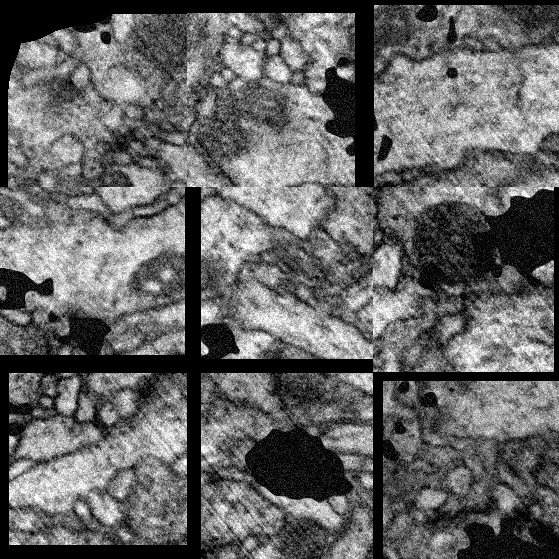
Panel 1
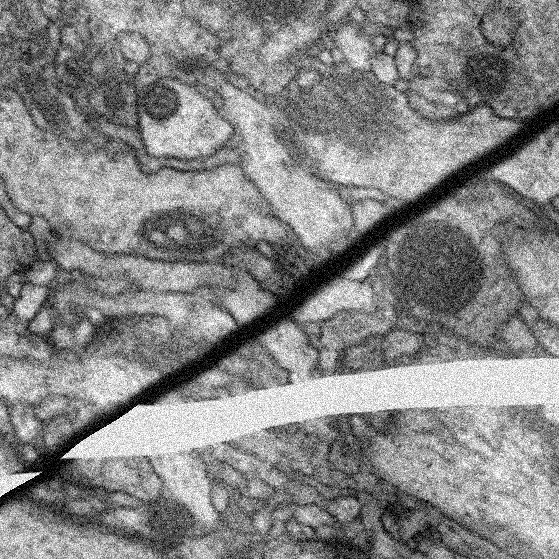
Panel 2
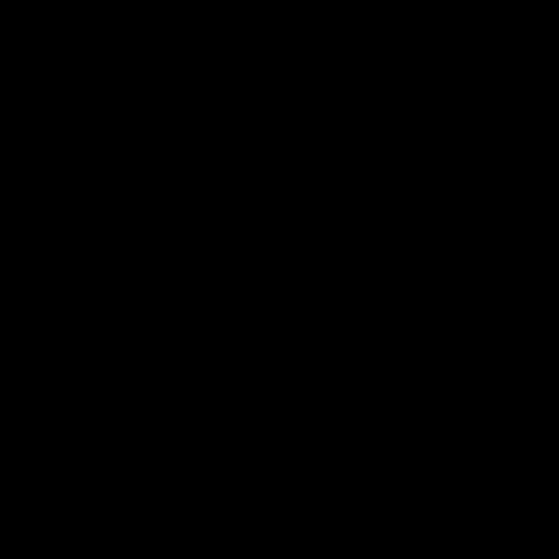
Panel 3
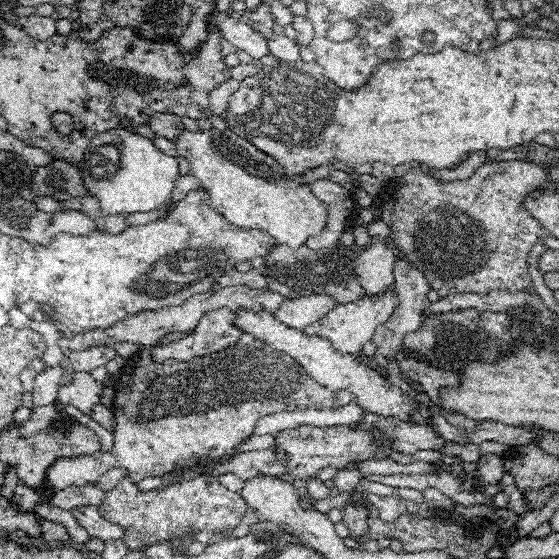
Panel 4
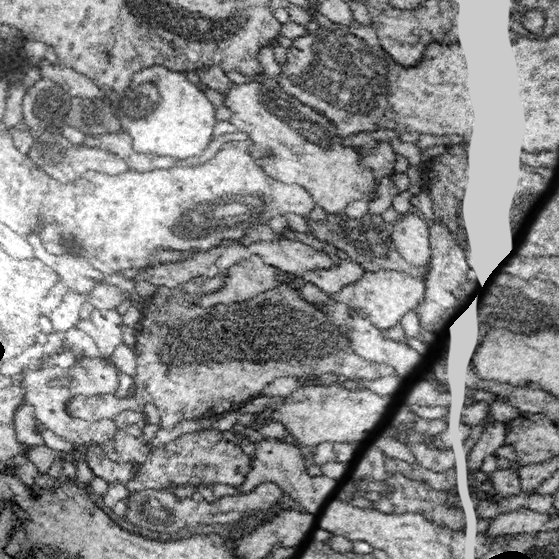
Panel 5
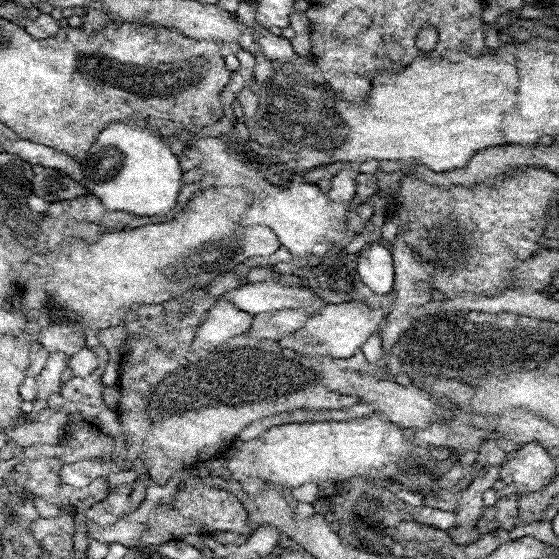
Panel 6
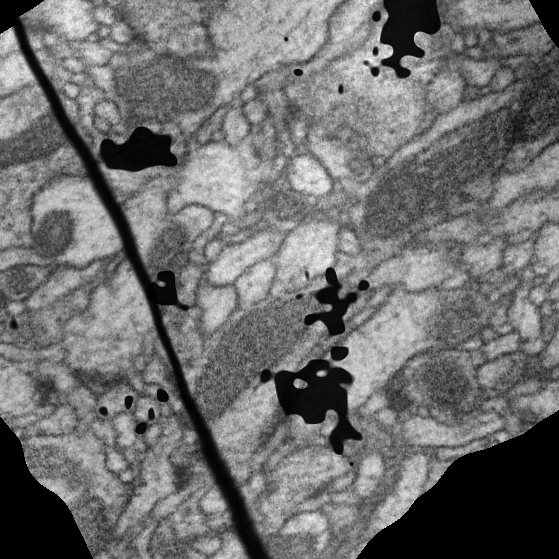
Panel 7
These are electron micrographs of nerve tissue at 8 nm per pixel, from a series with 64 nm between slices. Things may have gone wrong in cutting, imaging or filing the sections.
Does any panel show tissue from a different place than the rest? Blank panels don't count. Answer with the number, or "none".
none

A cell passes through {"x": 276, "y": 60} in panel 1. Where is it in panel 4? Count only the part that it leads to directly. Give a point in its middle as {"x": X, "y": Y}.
{"x": 282, "y": 48}

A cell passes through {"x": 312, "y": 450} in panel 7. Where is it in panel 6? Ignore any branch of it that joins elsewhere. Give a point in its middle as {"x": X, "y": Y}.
{"x": 197, "y": 509}

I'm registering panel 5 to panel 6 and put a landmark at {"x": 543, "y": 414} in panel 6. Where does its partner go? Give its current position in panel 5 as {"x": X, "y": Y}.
{"x": 552, "y": 385}

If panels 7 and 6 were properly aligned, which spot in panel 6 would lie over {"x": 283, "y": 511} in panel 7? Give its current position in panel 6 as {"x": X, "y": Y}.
{"x": 173, "y": 531}

